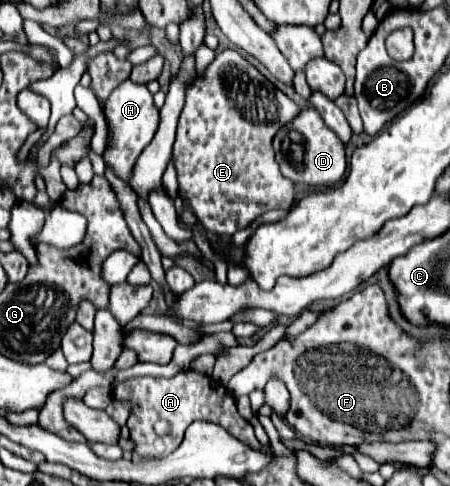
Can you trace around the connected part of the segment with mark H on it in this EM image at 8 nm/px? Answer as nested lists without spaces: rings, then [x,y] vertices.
[[[127,79],[117,89],[111,91],[109,99],[103,105],[103,113],[107,117],[107,127],[109,127],[109,139],[107,139],[107,147],[103,151],[103,159],[117,177],[121,177],[125,183],[129,183],[137,157],[143,153],[143,149],[151,143],[153,135],[157,133],[159,111],[153,105],[153,95],[147,91],[147,87],[135,85],[133,81]]]

